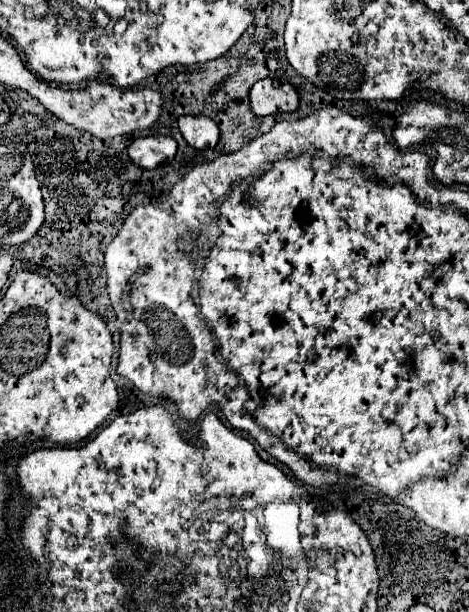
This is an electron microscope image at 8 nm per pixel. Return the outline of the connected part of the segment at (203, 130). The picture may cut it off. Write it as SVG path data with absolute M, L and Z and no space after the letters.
M181 116L179 130L187 144L197 150L215 148L215 144L219 142L219 128L207 116Z

